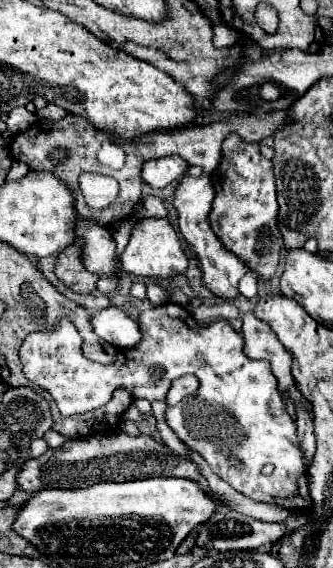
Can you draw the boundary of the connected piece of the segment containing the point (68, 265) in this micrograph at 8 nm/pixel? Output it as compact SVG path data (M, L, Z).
M69 245L57 255L55 275L67 289L71 289L73 293L79 293L79 295L91 295L95 291L97 279L99 279L83 269L83 265L79 261L77 245Z

